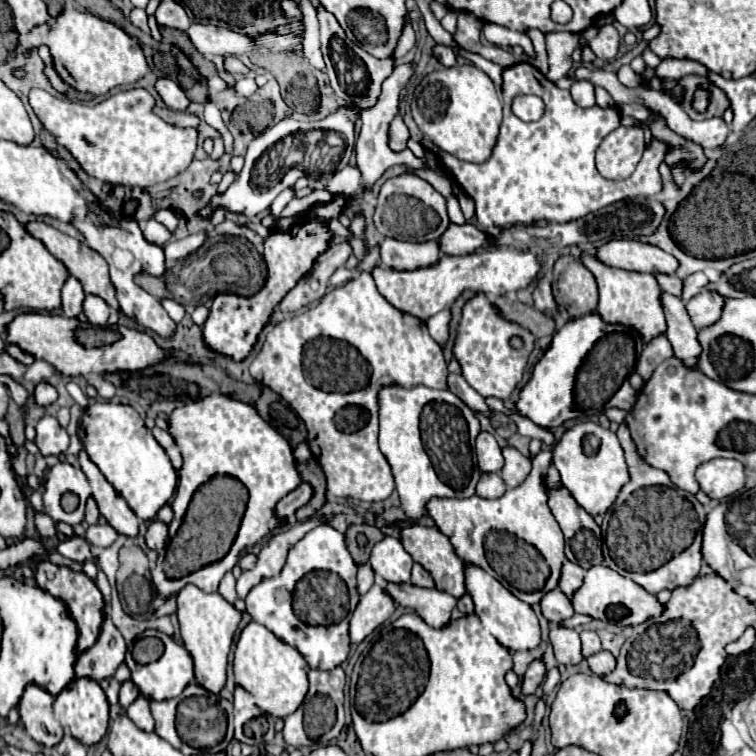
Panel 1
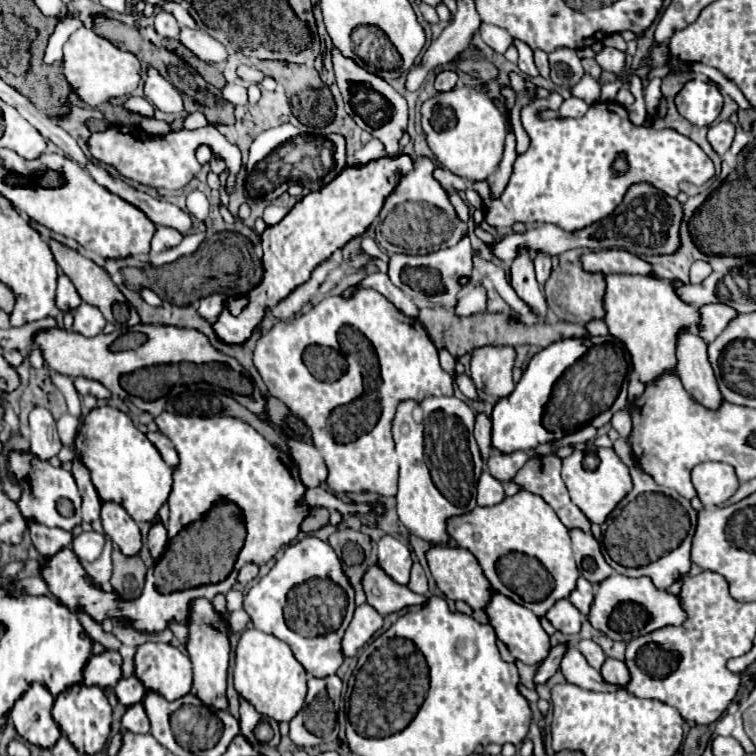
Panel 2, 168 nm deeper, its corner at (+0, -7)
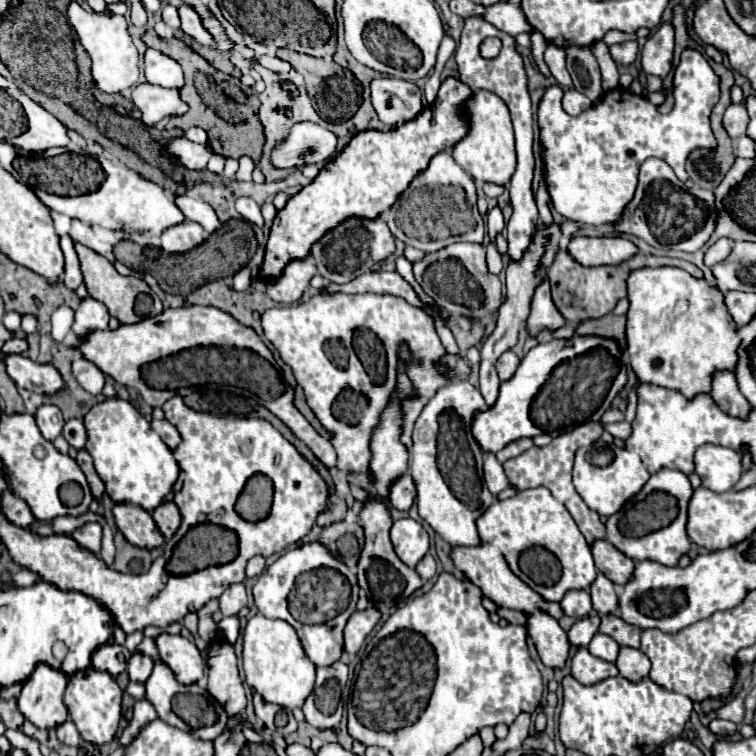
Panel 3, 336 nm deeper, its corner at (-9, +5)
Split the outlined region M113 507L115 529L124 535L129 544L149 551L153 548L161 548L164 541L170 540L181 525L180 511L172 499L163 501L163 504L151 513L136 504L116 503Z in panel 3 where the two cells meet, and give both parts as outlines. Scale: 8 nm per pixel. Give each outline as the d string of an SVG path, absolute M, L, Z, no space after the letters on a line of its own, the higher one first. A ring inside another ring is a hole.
M172 499L163 501L163 504L151 512L152 519L160 530L161 536L164 536L165 541L170 540L180 527L180 515L180 511Z
M116 503L113 507L112 513L116 521L115 529L124 535L129 544L138 546L138 548L145 548L149 551L163 546L164 536L161 536L161 532L156 527L151 513L148 513L147 510L140 506L136 506L136 504Z

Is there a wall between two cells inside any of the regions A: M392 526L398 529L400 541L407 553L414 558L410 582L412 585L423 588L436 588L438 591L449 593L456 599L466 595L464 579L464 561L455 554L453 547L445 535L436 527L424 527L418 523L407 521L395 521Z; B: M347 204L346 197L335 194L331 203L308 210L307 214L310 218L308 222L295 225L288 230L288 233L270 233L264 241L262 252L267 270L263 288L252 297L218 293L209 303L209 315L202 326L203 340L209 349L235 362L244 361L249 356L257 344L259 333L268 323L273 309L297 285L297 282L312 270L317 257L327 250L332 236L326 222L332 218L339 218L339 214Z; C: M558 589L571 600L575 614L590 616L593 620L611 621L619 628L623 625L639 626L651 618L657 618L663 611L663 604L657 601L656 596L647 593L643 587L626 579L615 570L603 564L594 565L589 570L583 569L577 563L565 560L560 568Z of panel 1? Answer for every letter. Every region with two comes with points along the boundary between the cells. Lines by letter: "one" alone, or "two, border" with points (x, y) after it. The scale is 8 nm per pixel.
A: two, border (414, 562), (418, 562), (432, 576), (436, 587)
B: one
C: two, border (586, 570), (581, 584), (570, 597)

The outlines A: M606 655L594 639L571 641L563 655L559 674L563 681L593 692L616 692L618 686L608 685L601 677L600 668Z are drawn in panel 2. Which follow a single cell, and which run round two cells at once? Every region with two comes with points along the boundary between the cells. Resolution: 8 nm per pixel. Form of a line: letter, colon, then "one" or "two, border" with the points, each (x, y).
A: two, border (575, 642), (576, 649), (584, 659), (599, 671)

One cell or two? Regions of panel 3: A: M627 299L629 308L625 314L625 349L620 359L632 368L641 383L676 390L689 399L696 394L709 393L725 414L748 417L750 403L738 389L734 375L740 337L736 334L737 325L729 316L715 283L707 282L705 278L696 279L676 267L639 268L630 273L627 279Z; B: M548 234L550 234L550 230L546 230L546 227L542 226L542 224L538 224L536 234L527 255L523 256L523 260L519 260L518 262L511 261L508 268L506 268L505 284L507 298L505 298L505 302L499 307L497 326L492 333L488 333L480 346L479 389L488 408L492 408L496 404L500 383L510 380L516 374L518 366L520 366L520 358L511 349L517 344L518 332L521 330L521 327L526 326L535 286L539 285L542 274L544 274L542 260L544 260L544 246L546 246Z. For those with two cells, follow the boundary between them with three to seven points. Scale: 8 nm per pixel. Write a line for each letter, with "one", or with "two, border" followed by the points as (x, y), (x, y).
A: two, border (733, 371), (724, 368), (716, 369), (711, 374), (709, 393)
B: two, border (510, 349), (506, 349), (494, 363), (497, 377), (501, 381)

